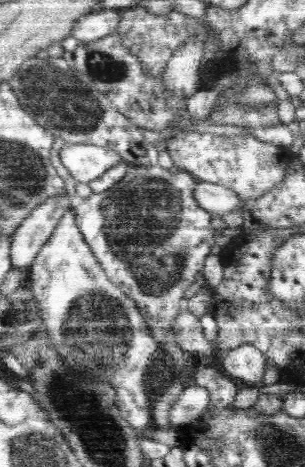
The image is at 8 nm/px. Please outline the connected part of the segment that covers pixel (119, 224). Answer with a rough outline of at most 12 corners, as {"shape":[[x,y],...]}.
{"shape":[[132,167],[78,199],[76,224],[136,301],[177,375],[153,428],[199,366],[176,343],[180,300],[214,246],[199,180]]}

